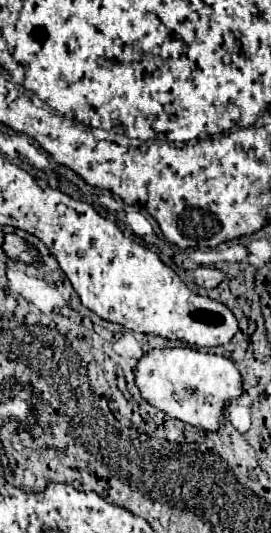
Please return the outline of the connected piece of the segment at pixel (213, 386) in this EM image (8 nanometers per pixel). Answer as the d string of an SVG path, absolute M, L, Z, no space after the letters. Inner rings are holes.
M188 346L150 350L142 356L136 366L136 386L148 404L166 412L170 418L208 432L220 428L224 408L244 394L242 376L232 360L218 354L204 354Z

